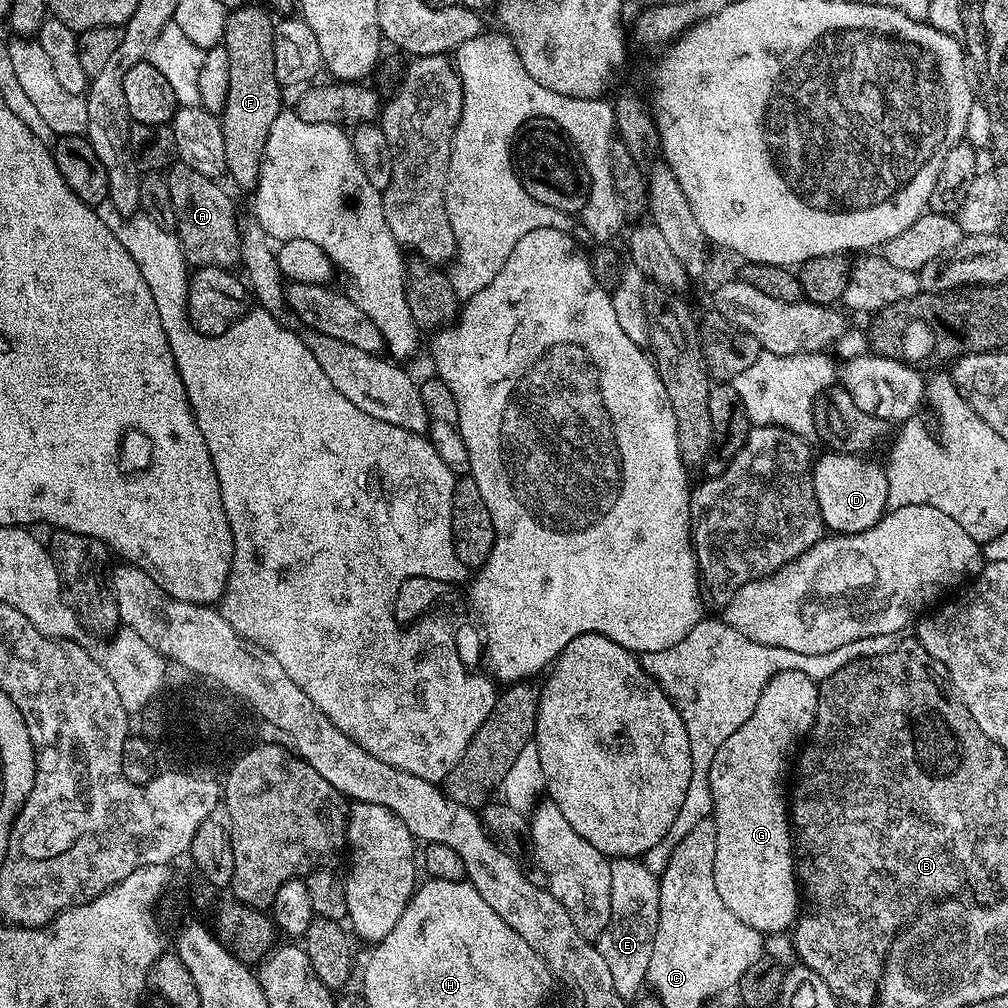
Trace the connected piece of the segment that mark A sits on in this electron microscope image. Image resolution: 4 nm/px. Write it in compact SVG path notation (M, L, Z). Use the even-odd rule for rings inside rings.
M173 164L167 169L166 175L172 199L171 215L176 216L174 233L188 264L196 268L231 269L232 260L234 264L240 247L237 212L231 198L216 185L217 181L213 177L185 164Z

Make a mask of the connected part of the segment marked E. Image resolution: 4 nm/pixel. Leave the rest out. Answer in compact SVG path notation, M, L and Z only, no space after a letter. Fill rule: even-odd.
M616 858L610 863L610 918L608 925L599 929L598 947L602 958L606 958L606 966L610 966L610 975L614 978L614 990L626 1001L632 1002L641 995L648 979L650 966L650 950L654 950L654 934L658 926L658 910L660 909L660 881L650 870L646 870L643 862L636 858Z

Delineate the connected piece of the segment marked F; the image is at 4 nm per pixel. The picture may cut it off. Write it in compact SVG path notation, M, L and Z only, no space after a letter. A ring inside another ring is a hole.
M245 2L240 8L231 9L222 41L230 56L229 90L226 93L224 109L218 116L222 126L222 142L226 146L226 176L238 187L248 190L255 189L258 182L266 154L266 142L270 138L274 118L278 118L282 110L282 85L274 70L277 21L272 20L273 13L265 8Z

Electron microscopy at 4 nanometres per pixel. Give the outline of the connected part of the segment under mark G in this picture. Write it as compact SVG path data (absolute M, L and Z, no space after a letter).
M780 672L770 680L762 690L758 698L758 706L754 706L754 714L726 738L722 746L718 746L718 754L714 754L714 762L710 762L710 790L712 791L712 811L716 822L716 849L714 850L714 886L718 890L718 898L726 902L726 910L734 914L734 918L742 918L746 926L754 926L762 934L768 932L780 932L791 929L796 923L798 915L798 902L794 900L794 890L796 891L796 879L794 873L794 850L792 847L792 836L790 833L790 808L786 803L786 784L784 788L784 767L788 764L788 755L797 747L796 740L803 741L808 733L812 730L812 723L816 720L816 711L818 710L818 698L820 689L817 681L810 679L806 674L801 672Z

